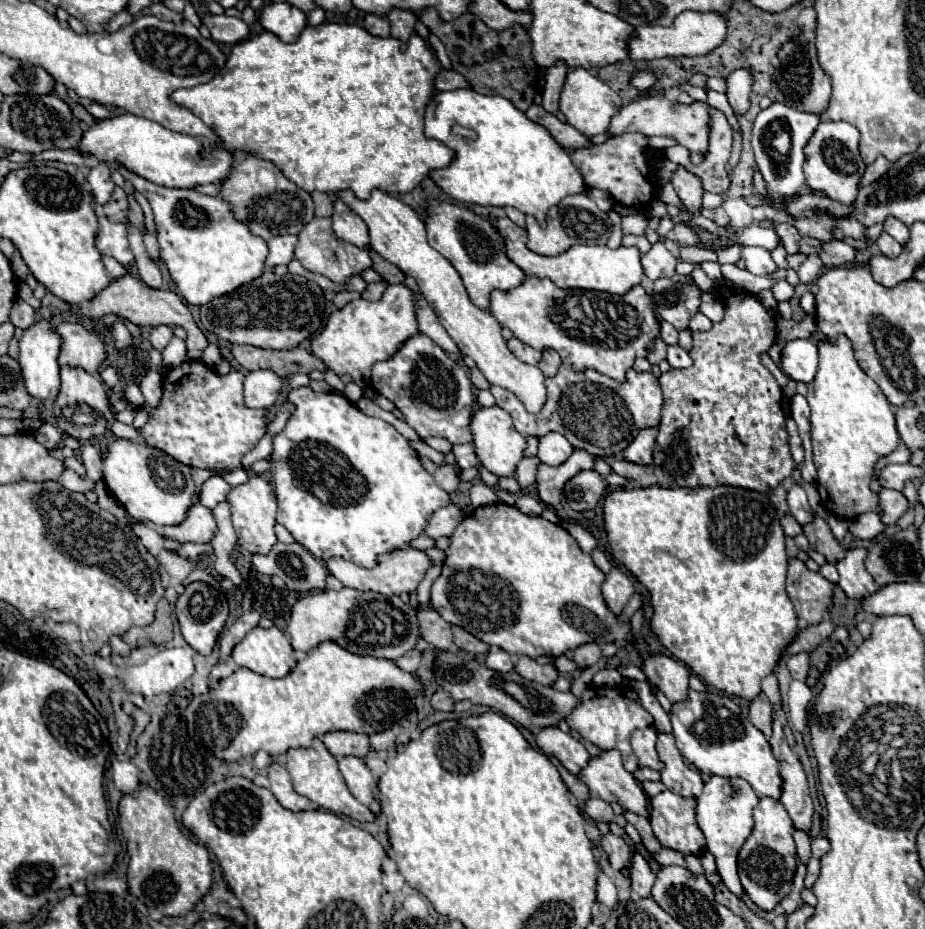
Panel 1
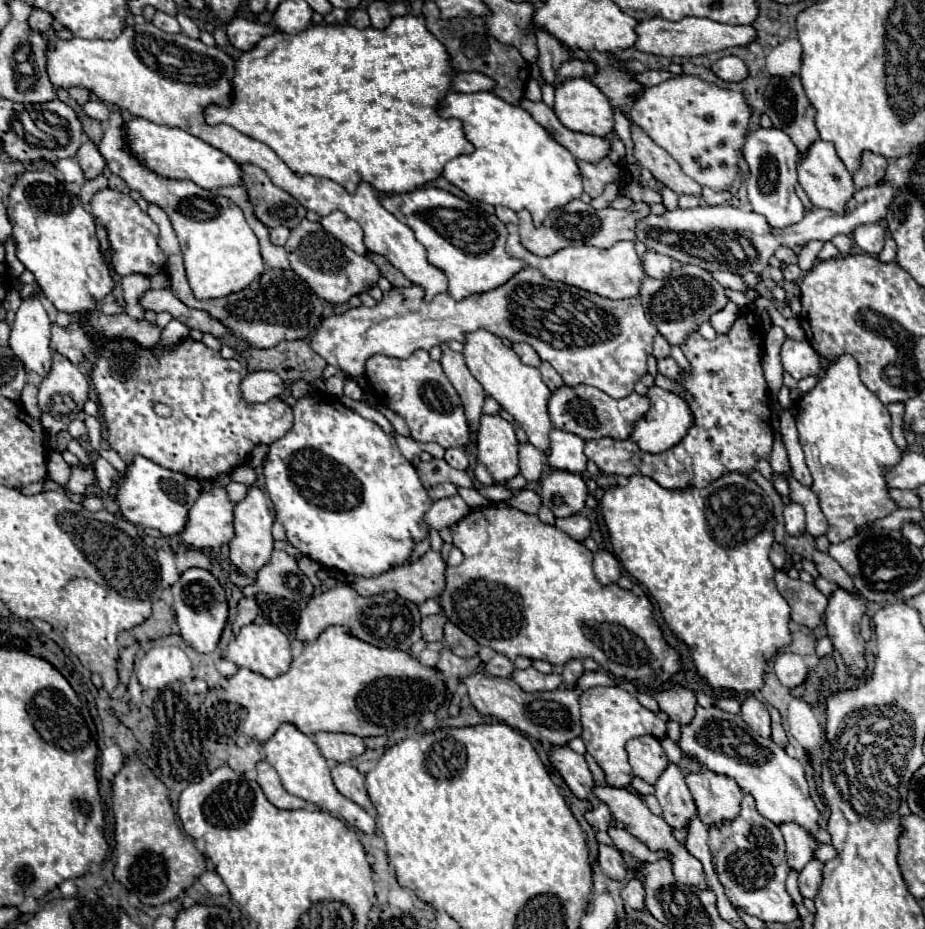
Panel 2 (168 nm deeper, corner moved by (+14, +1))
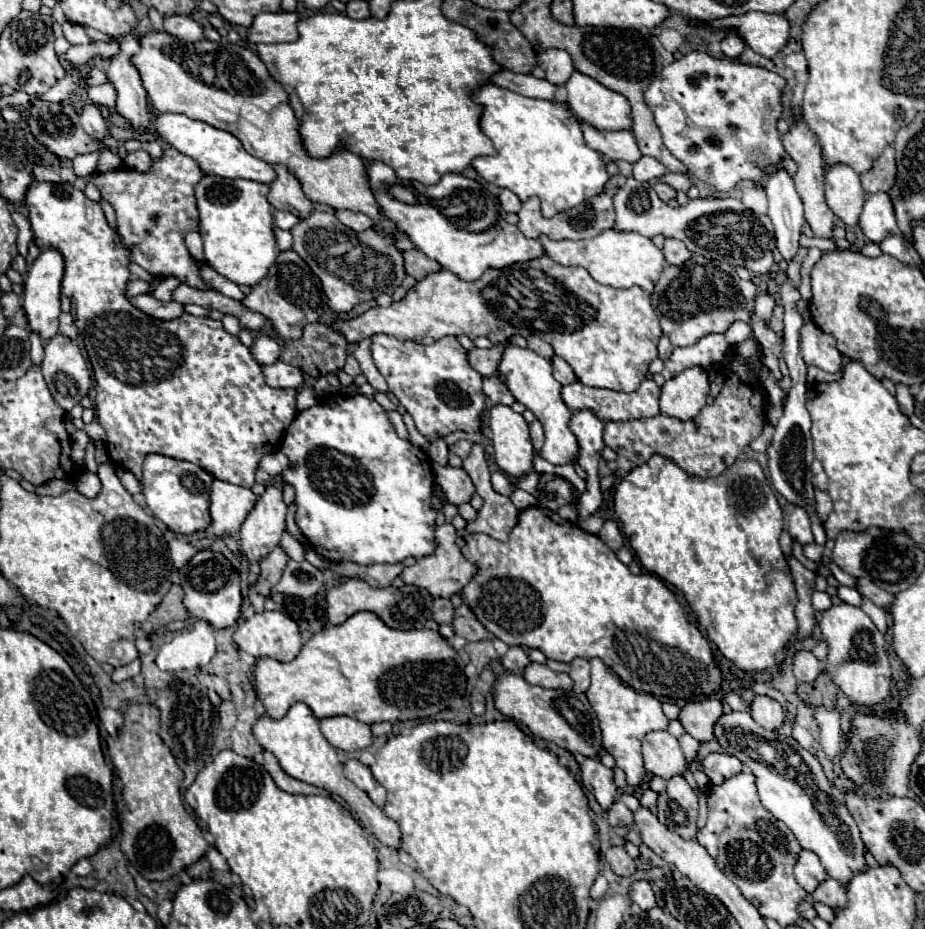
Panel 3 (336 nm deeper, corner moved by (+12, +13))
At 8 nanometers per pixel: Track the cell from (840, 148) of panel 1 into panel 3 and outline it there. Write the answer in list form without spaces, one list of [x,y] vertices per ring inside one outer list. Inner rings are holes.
[[[835,163],[835,167],[825,165],[825,199],[843,223],[857,225],[865,197],[859,175],[851,167],[843,163]]]

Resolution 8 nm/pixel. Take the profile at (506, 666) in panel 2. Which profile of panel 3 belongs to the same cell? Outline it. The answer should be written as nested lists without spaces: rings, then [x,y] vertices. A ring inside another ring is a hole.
[[[509,647],[509,651],[501,657],[501,665],[511,673],[521,673],[525,665],[529,665],[529,657],[521,647]]]

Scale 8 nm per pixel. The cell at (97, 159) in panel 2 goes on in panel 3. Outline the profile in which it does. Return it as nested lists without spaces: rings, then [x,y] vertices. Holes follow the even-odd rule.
[[[93,103],[83,107],[83,111],[81,111],[81,125],[83,125],[85,133],[87,133],[91,139],[95,139],[95,141],[103,141],[103,139],[109,135],[109,131],[107,131],[107,121],[103,119],[99,107],[93,105]]]

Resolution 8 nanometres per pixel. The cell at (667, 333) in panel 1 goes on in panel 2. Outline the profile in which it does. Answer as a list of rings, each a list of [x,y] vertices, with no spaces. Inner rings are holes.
[[[657,335],[657,337],[655,337],[655,343],[653,343],[653,357],[659,361],[659,359],[669,357],[669,353],[671,353],[669,343],[665,343],[665,339],[663,339],[661,335]]]

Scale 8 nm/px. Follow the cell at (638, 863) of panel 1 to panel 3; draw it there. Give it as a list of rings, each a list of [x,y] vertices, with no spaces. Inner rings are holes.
[[[633,881],[629,889],[631,901],[635,901],[641,909],[651,909],[655,907],[655,895],[649,885],[649,881]]]

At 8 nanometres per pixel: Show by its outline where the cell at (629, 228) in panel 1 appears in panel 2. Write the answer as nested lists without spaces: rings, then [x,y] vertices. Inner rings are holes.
[[[575,199],[571,203],[567,203],[563,209],[553,211],[541,227],[533,227],[531,215],[529,211],[521,211],[519,213],[519,235],[521,235],[521,243],[535,255],[553,255],[563,247],[569,245],[593,245],[593,247],[611,247],[613,243],[621,241],[621,239],[635,239],[635,223],[637,219],[645,217],[651,213],[649,203],[633,203],[629,209],[613,209],[613,207],[605,207],[605,209],[593,209],[591,205]]]

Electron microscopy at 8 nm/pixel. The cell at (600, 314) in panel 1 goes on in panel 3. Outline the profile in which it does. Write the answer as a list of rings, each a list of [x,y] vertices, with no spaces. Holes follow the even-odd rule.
[[[547,255],[525,263],[515,263],[507,269],[489,269],[475,283],[465,283],[451,271],[441,269],[417,281],[417,285],[411,287],[401,301],[391,303],[389,307],[371,307],[349,321],[335,319],[331,327],[335,333],[343,335],[349,345],[375,333],[387,333],[399,341],[415,343],[433,343],[447,335],[467,335],[471,339],[487,337],[491,343],[505,343],[511,335],[537,335],[553,347],[555,355],[563,357],[571,365],[581,383],[625,393],[635,391],[647,377],[647,367],[657,357],[657,341],[661,337],[659,317],[651,307],[649,293],[645,293],[641,287],[613,289],[601,285],[593,281],[583,267],[563,267]]]

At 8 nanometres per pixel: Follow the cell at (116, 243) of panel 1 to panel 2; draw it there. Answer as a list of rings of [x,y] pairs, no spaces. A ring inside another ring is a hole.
[[[101,189],[91,197],[87,207],[89,207],[89,213],[107,227],[109,243],[113,247],[113,265],[117,275],[123,277],[131,273],[141,273],[151,277],[165,271],[167,255],[161,251],[157,243],[159,227],[145,211],[141,211],[137,201],[133,201],[129,195],[115,189]]]

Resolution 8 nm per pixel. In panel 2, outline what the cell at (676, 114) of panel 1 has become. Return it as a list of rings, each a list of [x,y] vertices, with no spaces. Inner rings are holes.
[[[681,73],[655,87],[649,87],[643,93],[643,97],[633,105],[629,117],[659,147],[663,147],[681,165],[681,169],[699,185],[711,187],[713,191],[729,191],[733,187],[733,181],[737,179],[737,173],[739,173],[739,157],[743,157],[743,145],[749,135],[749,121],[751,121],[751,107],[747,105],[747,99],[743,93],[723,89],[695,75]]]

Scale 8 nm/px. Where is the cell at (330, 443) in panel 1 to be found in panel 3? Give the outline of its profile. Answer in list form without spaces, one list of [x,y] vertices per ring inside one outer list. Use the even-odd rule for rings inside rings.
[[[341,393],[321,399],[317,405],[303,409],[295,415],[293,423],[287,427],[287,431],[283,435],[279,451],[289,459],[289,467],[281,473],[281,477],[283,477],[283,483],[287,483],[295,489],[295,507],[297,507],[295,523],[301,529],[301,533],[307,537],[307,541],[311,545],[315,545],[315,551],[319,551],[329,561],[335,561],[335,563],[353,561],[353,563],[361,563],[361,565],[373,565],[373,563],[397,563],[407,557],[425,557],[425,555],[433,553],[433,549],[435,549],[435,537],[433,537],[435,511],[431,509],[431,485],[433,485],[431,459],[427,457],[427,453],[413,447],[407,439],[401,439],[395,433],[395,427],[391,425],[387,411],[375,399],[369,399],[365,395],[347,397]]]

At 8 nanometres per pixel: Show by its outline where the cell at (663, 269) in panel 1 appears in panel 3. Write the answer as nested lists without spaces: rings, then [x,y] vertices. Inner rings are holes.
[[[667,239],[661,251],[663,251],[665,261],[667,261],[669,265],[685,263],[685,261],[691,257],[691,253],[687,251],[687,247],[685,247],[681,241],[677,241],[677,239]]]

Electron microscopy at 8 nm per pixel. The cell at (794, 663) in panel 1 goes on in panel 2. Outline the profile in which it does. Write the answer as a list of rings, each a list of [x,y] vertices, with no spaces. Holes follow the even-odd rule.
[[[783,653],[775,659],[775,673],[777,673],[777,677],[783,685],[793,689],[793,687],[797,687],[805,681],[805,677],[809,673],[809,667],[805,665],[801,655]]]

